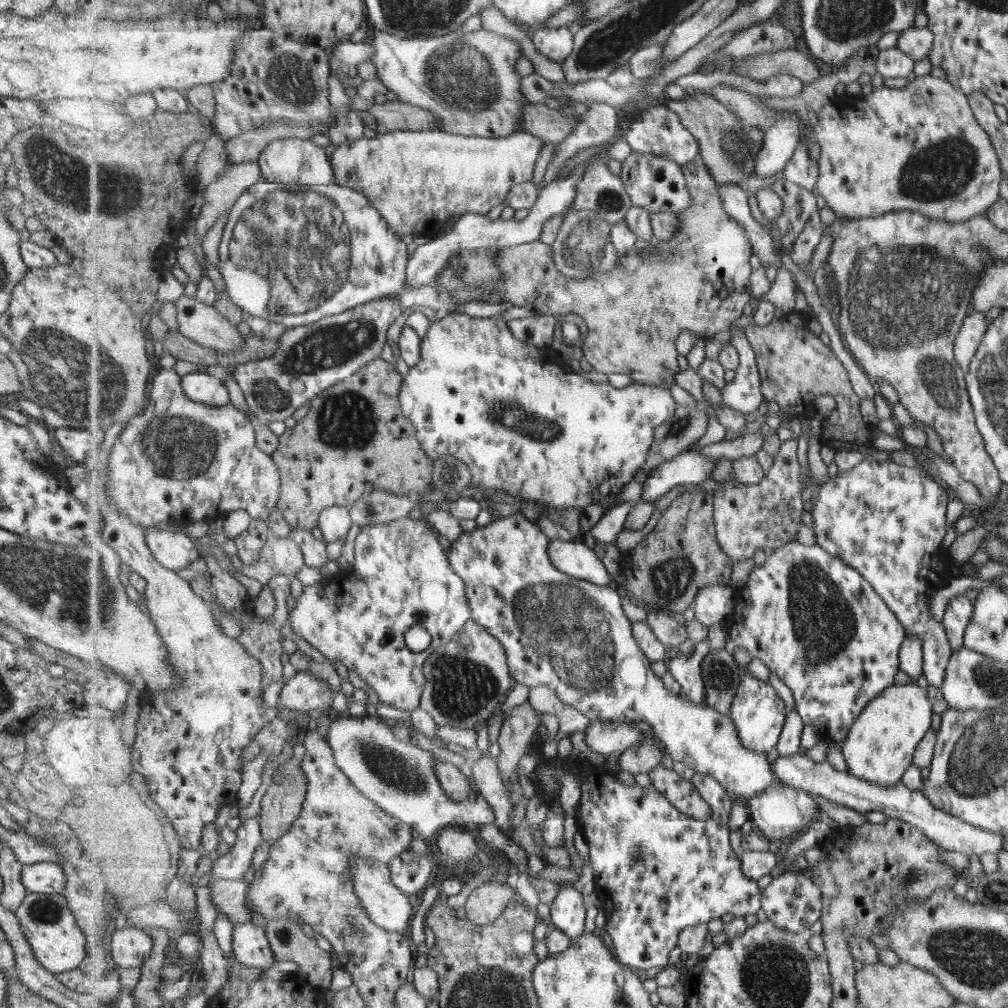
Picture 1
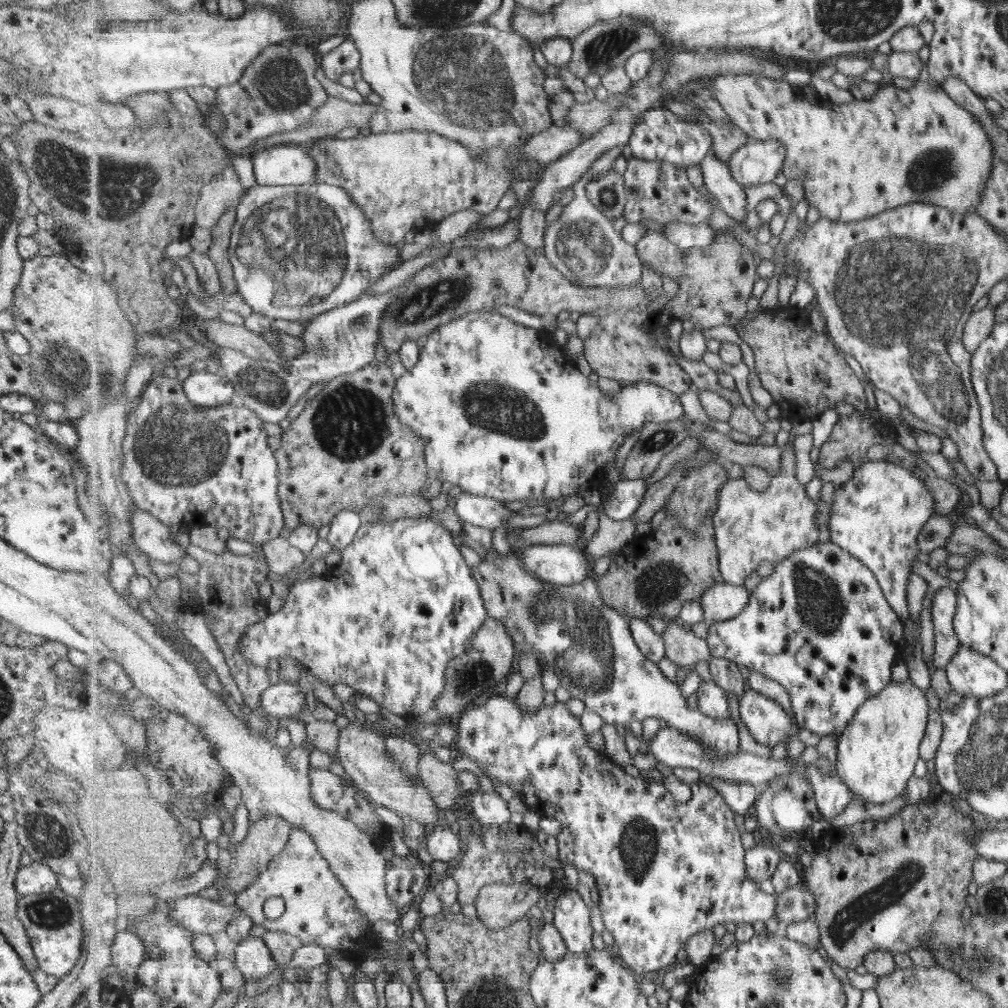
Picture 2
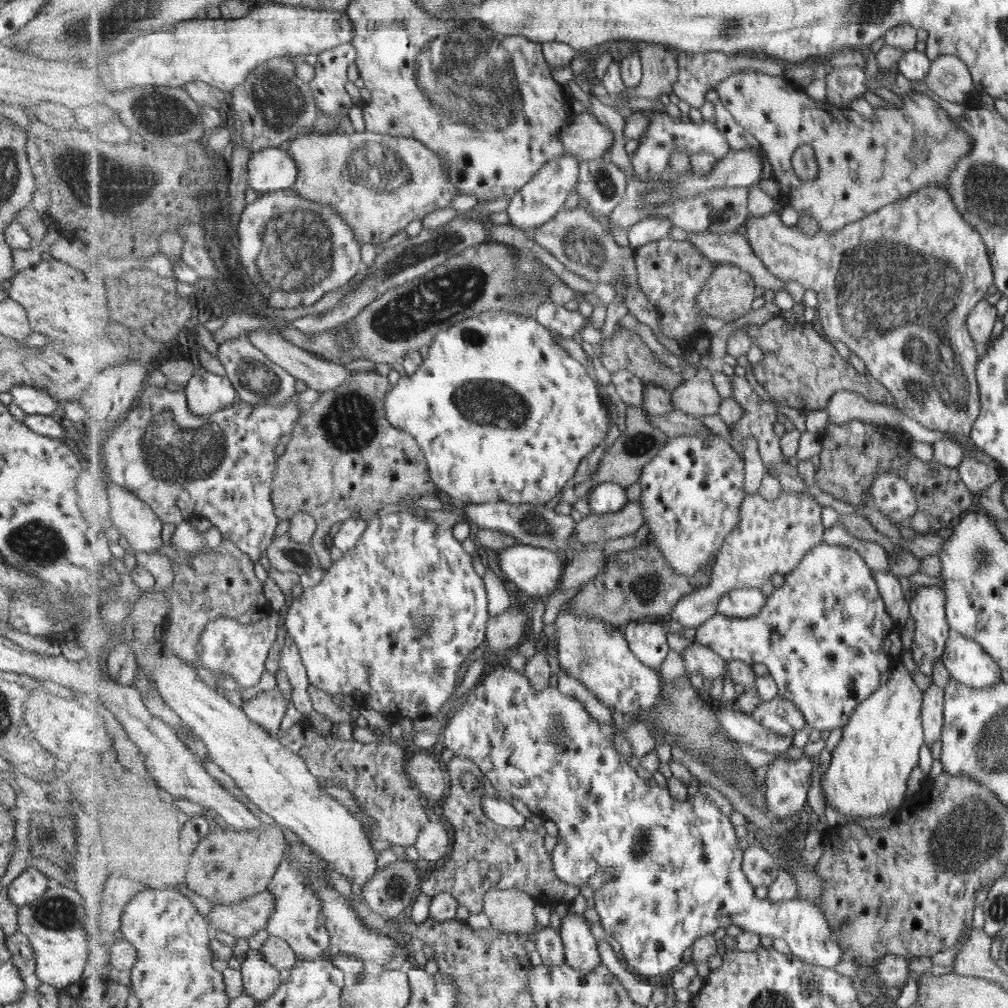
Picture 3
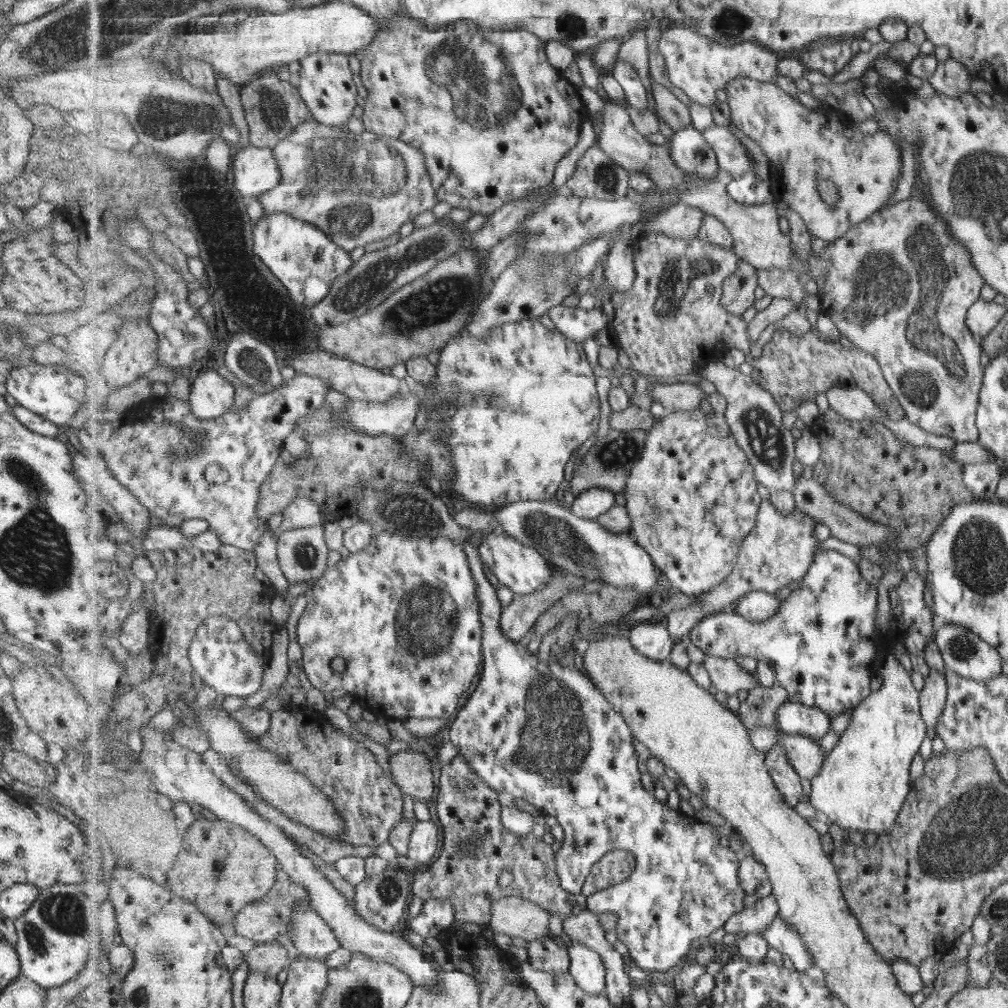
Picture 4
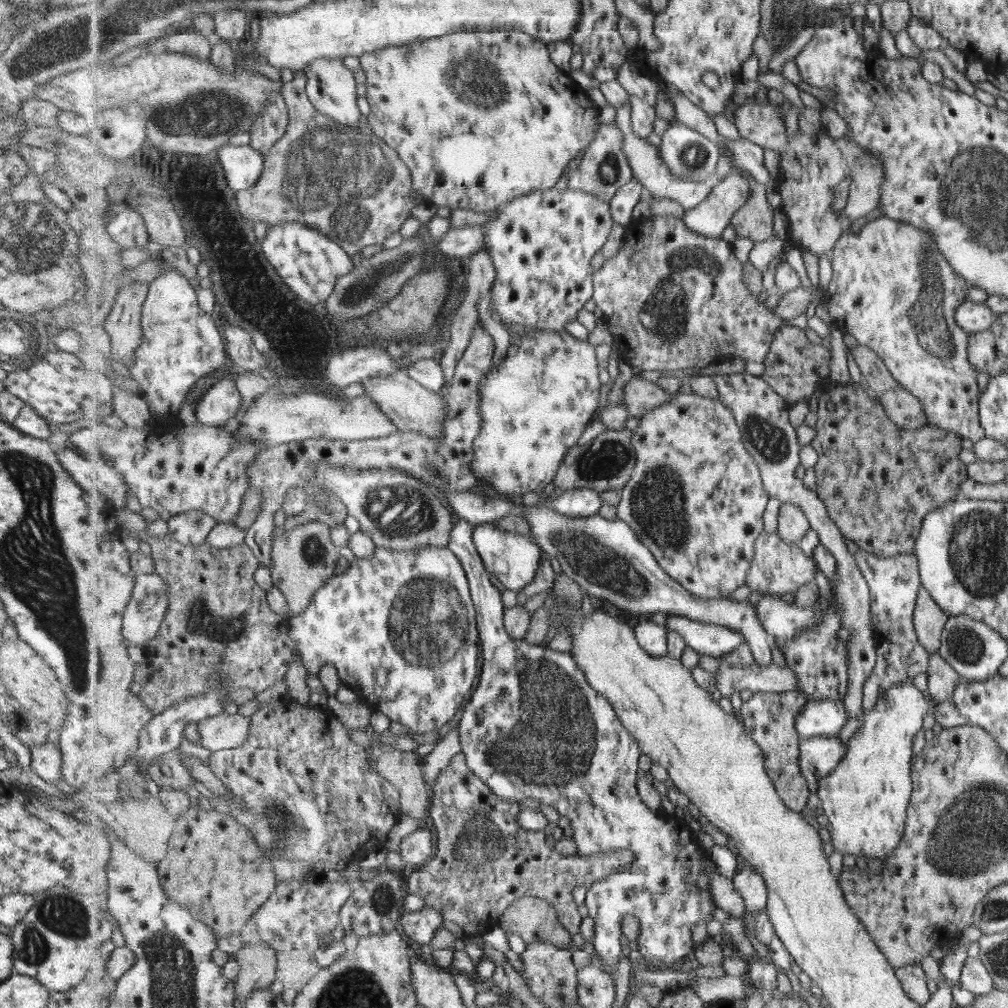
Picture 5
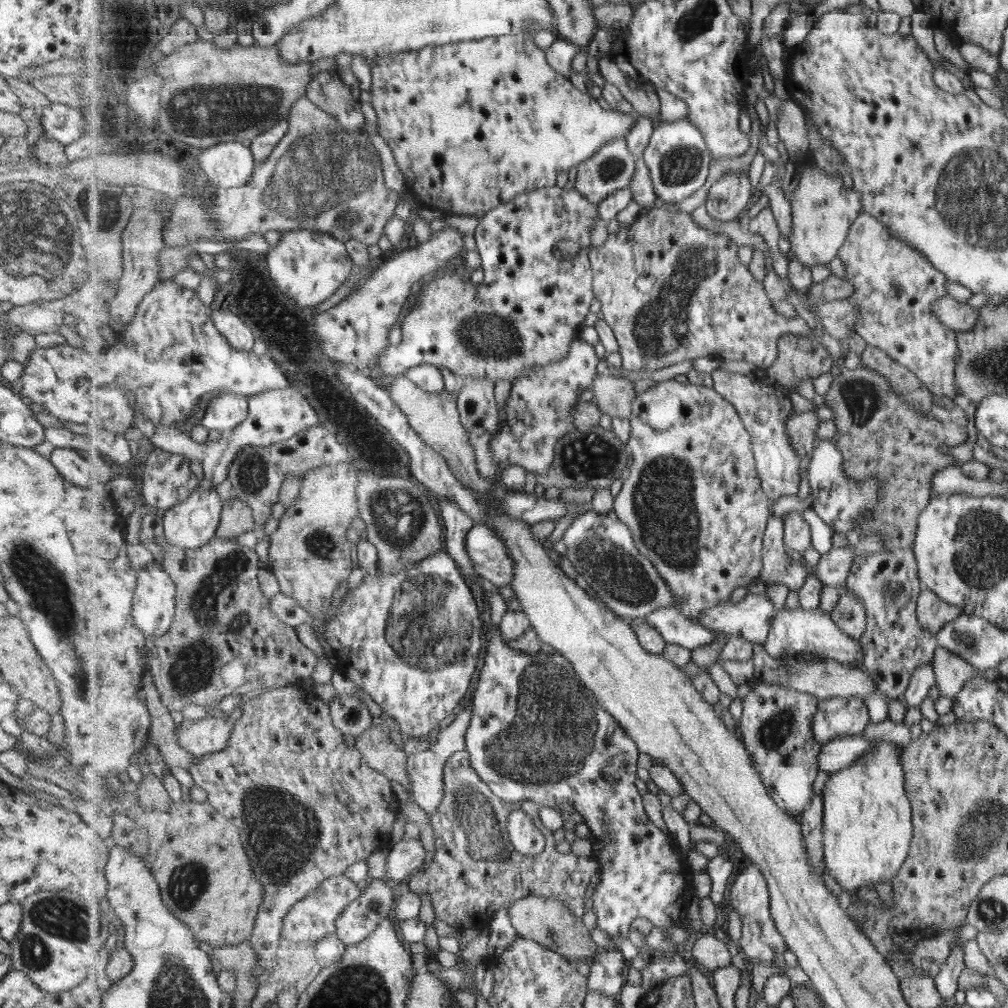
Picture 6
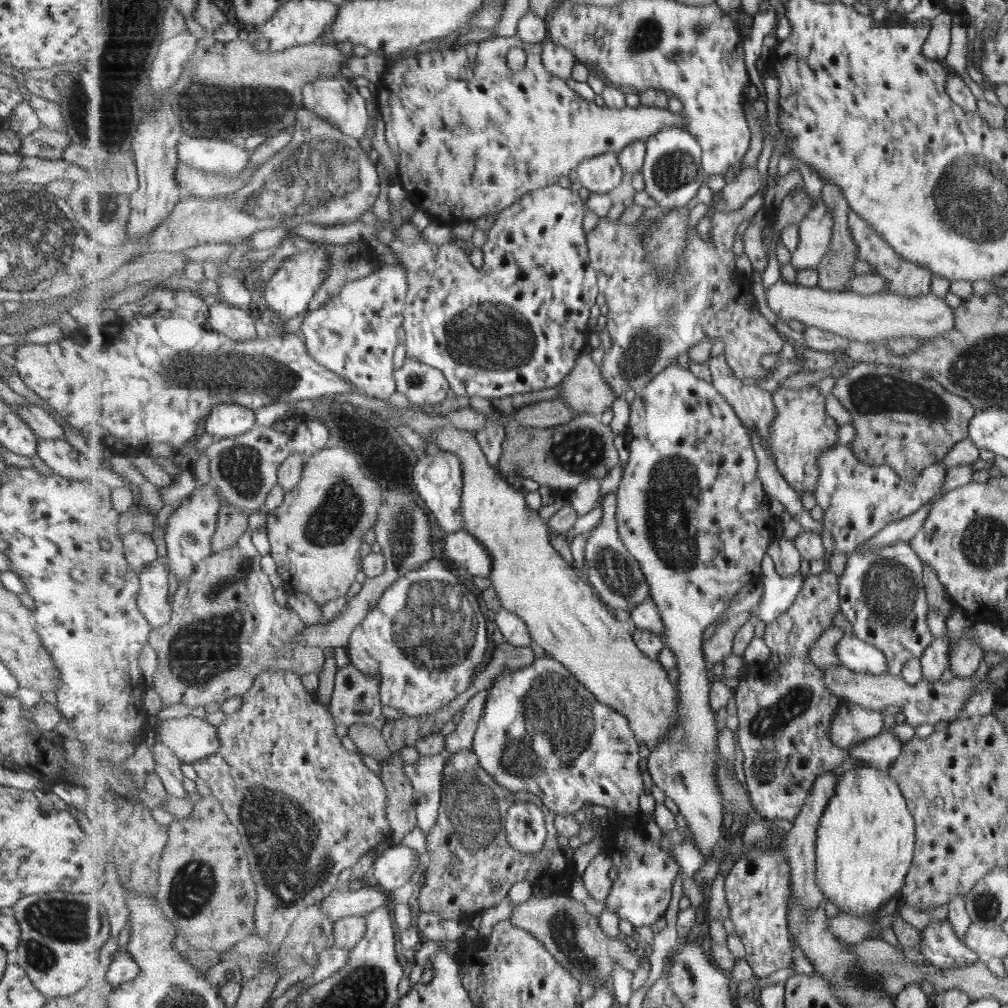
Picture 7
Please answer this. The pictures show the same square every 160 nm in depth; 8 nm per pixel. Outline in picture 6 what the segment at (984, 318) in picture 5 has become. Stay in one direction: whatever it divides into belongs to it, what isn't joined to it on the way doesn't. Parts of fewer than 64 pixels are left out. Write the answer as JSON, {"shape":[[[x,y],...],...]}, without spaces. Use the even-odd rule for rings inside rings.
{"shape":[[[948,295],[932,304],[933,316],[955,333],[963,333],[977,324],[979,309],[969,307],[965,301],[958,301]]]}

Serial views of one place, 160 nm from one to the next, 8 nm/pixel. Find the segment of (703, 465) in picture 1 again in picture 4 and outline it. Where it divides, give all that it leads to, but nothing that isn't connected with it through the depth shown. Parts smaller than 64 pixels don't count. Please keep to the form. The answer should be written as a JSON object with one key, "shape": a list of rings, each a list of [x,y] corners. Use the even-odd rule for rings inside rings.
{"shape":[[[597,488],[583,492],[568,506],[577,516],[585,519],[597,519],[615,505],[615,493],[611,489]]]}

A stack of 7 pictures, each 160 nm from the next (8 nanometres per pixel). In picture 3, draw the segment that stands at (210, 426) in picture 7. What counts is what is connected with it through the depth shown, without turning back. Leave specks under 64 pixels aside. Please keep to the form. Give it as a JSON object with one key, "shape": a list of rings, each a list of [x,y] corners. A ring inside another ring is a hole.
{"shape":[[[209,371],[194,374],[187,386],[189,408],[198,416],[213,415],[239,400],[237,389],[226,375]]]}

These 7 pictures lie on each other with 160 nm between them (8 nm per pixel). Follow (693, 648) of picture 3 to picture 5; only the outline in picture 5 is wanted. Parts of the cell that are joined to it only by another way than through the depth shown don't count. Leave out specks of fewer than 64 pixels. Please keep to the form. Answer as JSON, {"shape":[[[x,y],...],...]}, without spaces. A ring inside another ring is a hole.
{"shape":[[[757,662],[746,667],[722,663],[716,675],[721,696],[729,697],[741,690],[755,692],[797,691],[800,686],[798,674],[789,666],[781,668],[779,664],[761,666]]]}

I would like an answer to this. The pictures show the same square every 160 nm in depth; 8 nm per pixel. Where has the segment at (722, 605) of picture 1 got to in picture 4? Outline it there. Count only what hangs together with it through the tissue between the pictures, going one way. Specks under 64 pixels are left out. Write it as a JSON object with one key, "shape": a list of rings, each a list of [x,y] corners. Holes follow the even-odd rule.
{"shape":[[[753,591],[739,599],[736,612],[744,620],[765,622],[779,612],[781,605],[774,593]]]}

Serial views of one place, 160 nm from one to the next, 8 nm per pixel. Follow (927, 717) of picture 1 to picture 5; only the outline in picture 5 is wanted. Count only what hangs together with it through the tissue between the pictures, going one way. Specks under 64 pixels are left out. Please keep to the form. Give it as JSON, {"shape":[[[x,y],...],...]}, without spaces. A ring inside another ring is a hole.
{"shape":[[[901,682],[894,684],[893,688],[885,690],[884,696],[877,700],[877,705],[873,708],[873,711],[864,712],[863,715],[864,723],[861,725],[860,730],[855,733],[855,736],[847,742],[848,751],[842,763],[825,778],[822,778],[817,785],[818,798],[822,802],[822,810],[824,814],[828,817],[828,822],[831,825],[831,842],[834,848],[841,854],[852,854],[855,856],[864,856],[867,861],[868,858],[878,858],[881,859],[883,864],[895,851],[898,850],[900,842],[903,840],[903,835],[906,831],[906,820],[908,819],[908,806],[910,800],[912,799],[912,792],[914,791],[914,784],[912,779],[912,758],[913,756],[913,744],[915,744],[915,736],[917,732],[923,728],[923,718],[925,718],[925,713],[931,712],[933,709],[933,704],[930,700],[925,700],[925,694],[914,686],[910,682]]]}

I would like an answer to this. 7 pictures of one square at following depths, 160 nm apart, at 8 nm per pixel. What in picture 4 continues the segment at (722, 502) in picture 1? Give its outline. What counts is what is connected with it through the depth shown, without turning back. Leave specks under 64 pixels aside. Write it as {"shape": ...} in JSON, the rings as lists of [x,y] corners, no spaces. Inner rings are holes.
{"shape":[[[770,500],[761,503],[757,526],[741,545],[735,569],[726,582],[716,586],[711,592],[701,594],[699,604],[695,603],[684,609],[675,608],[667,616],[668,629],[673,640],[687,639],[690,632],[705,617],[720,612],[721,608],[727,610],[727,606],[733,600],[739,600],[750,592],[774,593],[785,586],[792,587],[800,584],[809,573],[816,558],[815,548],[819,541],[813,535],[815,534],[815,523],[817,523],[815,518],[799,508],[790,514],[784,514],[771,504]]]}

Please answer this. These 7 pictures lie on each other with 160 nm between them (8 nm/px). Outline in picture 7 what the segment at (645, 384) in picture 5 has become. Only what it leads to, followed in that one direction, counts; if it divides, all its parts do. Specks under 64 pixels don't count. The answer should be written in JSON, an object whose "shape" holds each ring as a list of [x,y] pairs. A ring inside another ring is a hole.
{"shape":[[[583,353],[560,384],[559,399],[568,404],[577,416],[600,416],[617,400],[610,383],[603,378],[600,367],[595,364],[591,354]]]}

